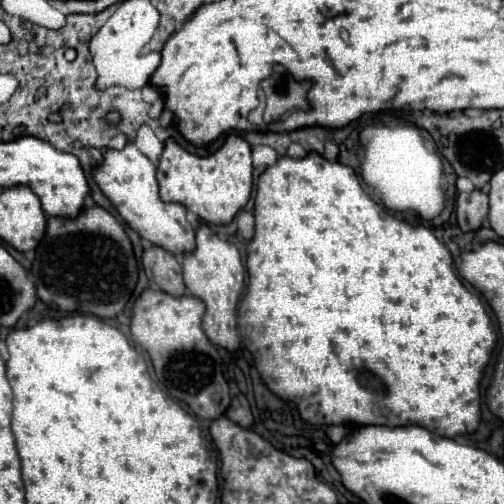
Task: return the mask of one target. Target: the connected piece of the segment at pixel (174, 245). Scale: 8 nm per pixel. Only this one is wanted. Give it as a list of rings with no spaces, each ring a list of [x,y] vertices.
[[[127,142],[123,150],[103,152],[103,162],[93,170],[93,178],[101,192],[111,200],[119,216],[145,240],[165,248],[171,254],[183,256],[195,250],[195,230],[187,222],[187,210],[181,204],[167,204],[159,198],[157,166],[137,150],[133,142]]]

